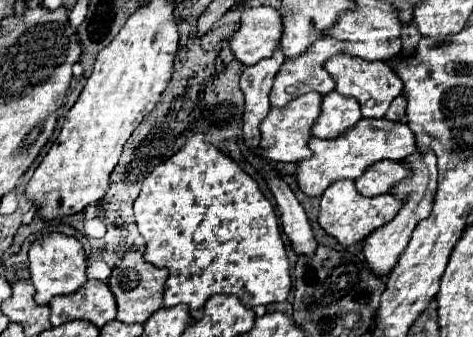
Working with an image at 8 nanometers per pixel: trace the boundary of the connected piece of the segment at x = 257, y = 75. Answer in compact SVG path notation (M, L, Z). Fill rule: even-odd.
M281 48L273 52L273 58L265 58L241 74L241 92L245 96L243 112L243 142L253 152L259 144L259 124L269 114L269 92L273 78L283 64Z

